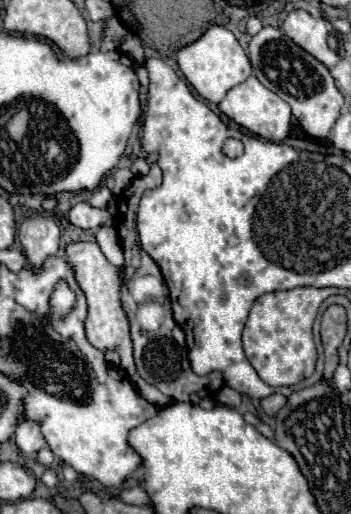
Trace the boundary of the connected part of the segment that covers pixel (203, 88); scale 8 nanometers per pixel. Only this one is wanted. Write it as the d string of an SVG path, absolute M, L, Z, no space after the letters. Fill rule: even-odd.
M211 26L195 44L181 48L177 52L177 64L181 72L185 74L185 78L191 82L191 86L205 100L215 102L215 104L219 104L233 86L245 82L253 72L249 56L245 54L237 38L233 36L233 32L227 30L225 26Z

